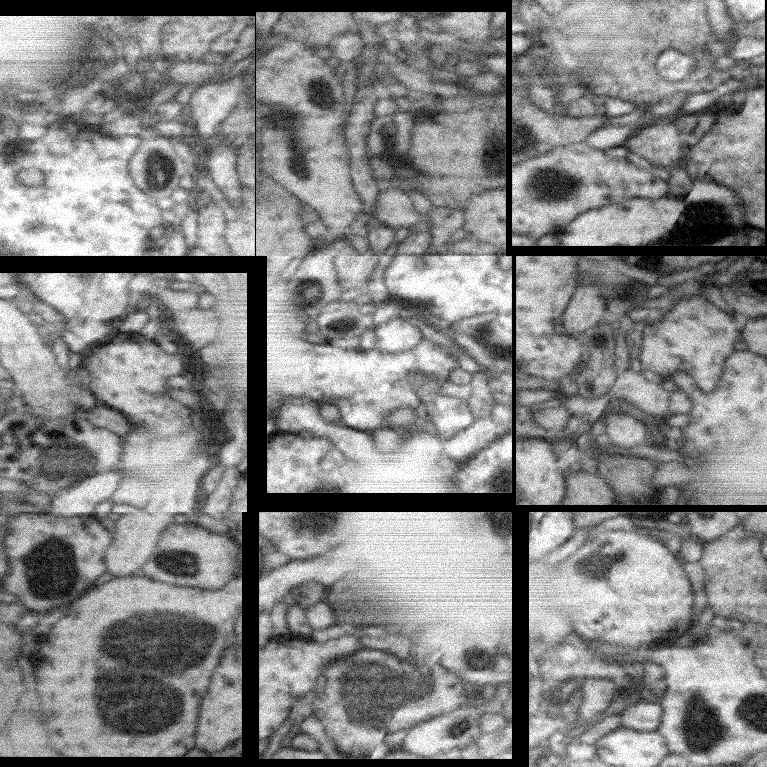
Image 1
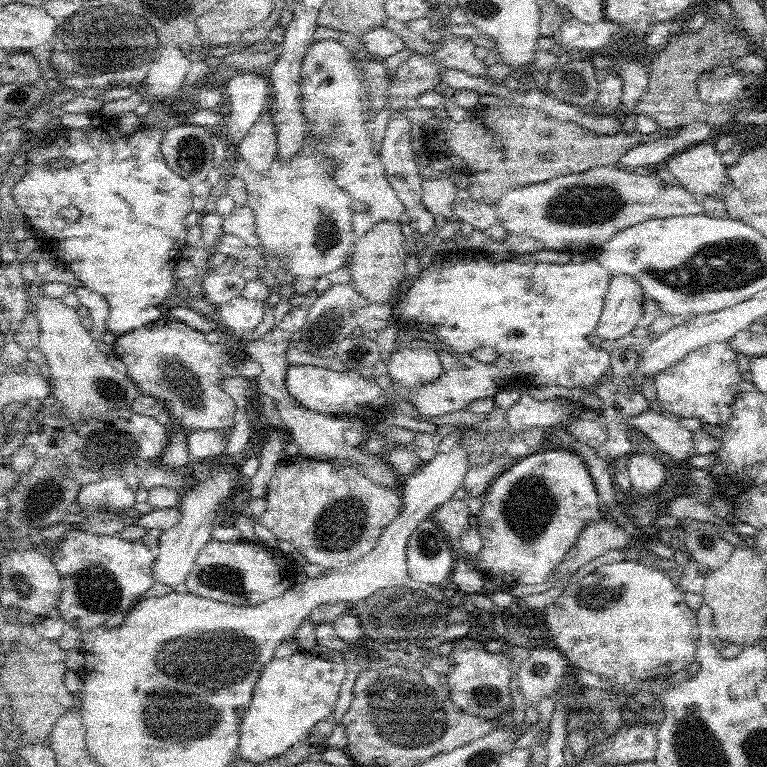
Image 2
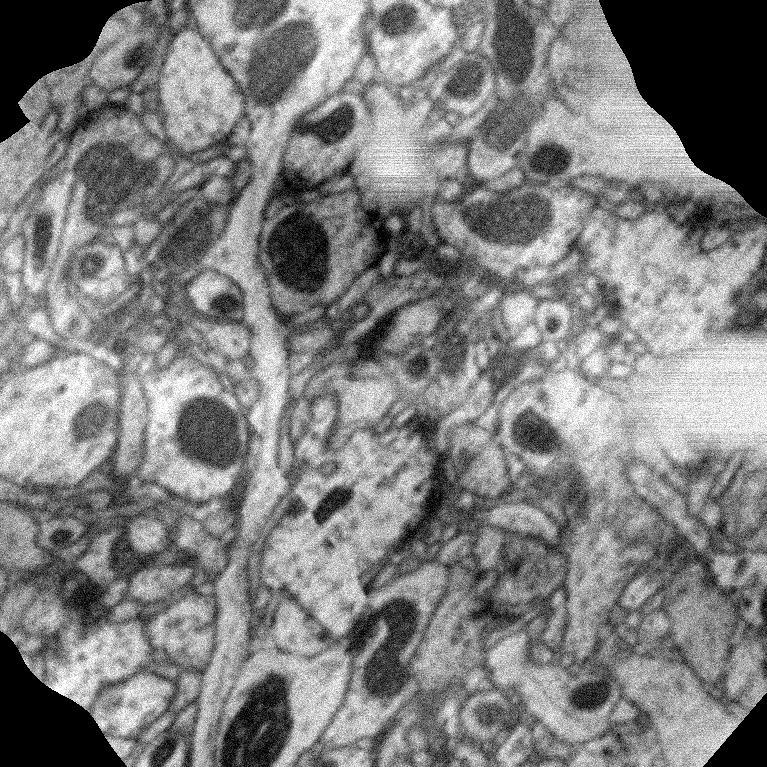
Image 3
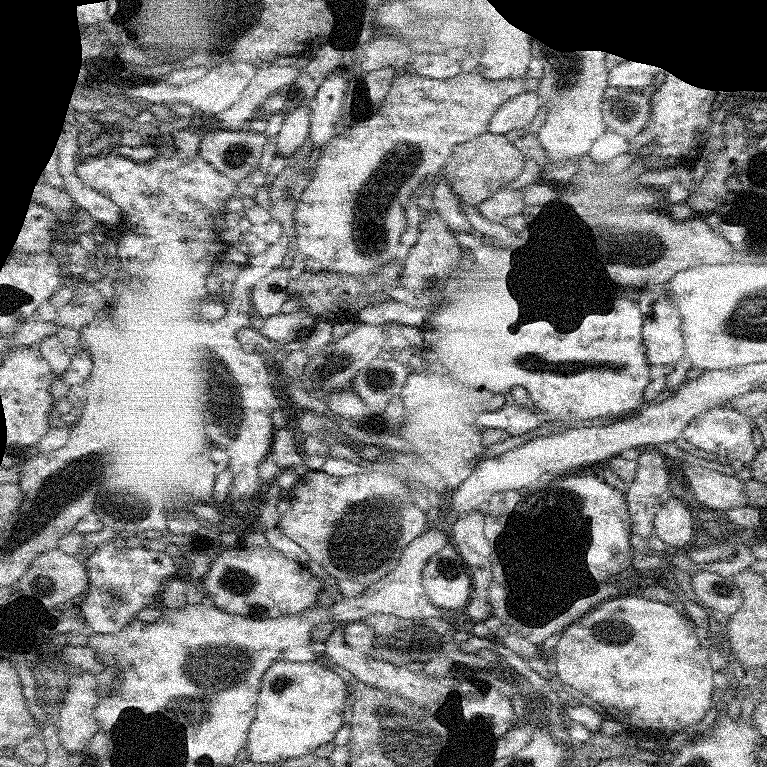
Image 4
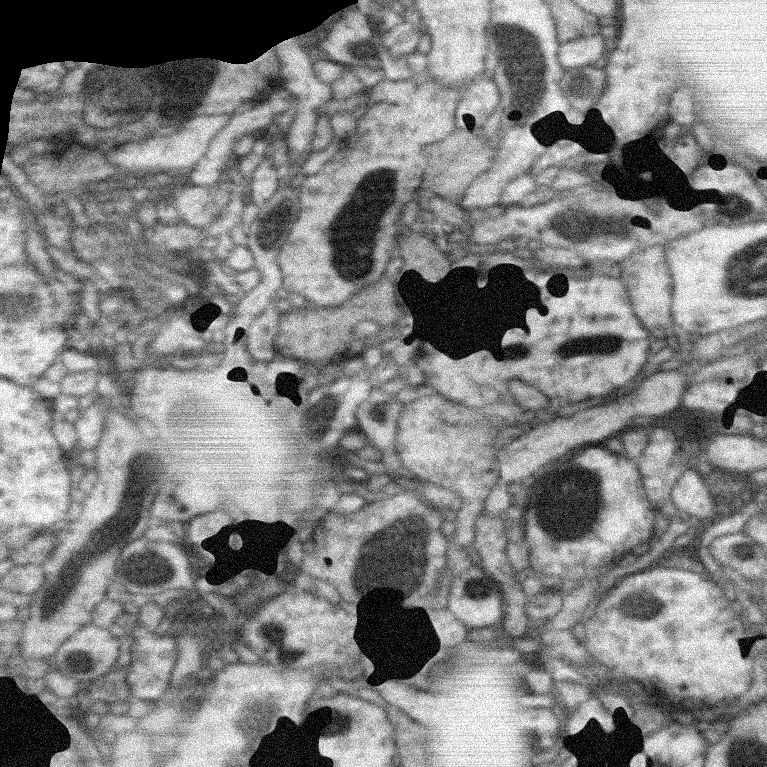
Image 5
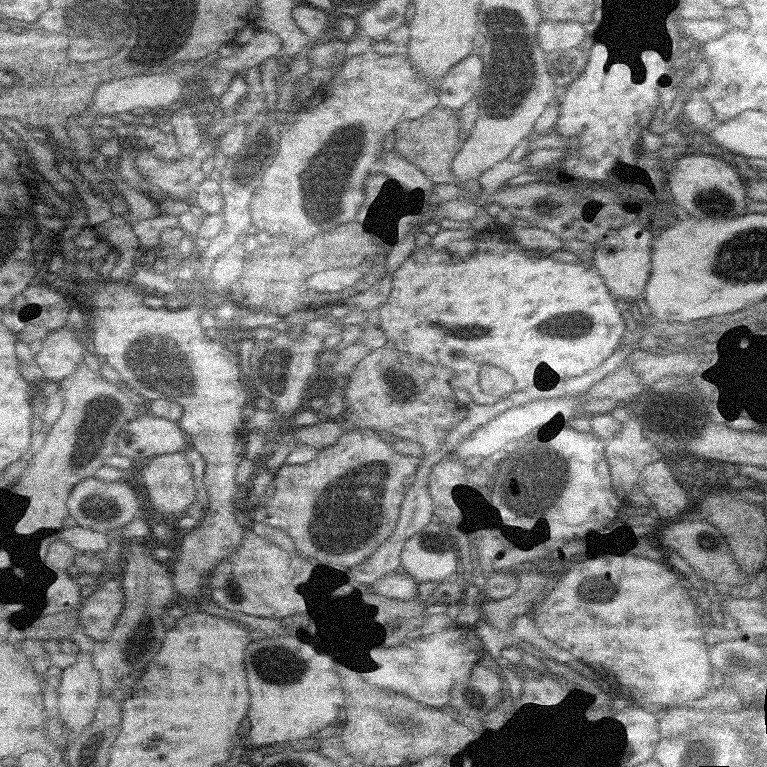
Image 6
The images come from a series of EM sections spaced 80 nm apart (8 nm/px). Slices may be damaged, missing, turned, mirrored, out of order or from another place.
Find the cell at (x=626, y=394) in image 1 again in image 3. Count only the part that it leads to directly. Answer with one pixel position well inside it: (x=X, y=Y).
(x=147, y=585)

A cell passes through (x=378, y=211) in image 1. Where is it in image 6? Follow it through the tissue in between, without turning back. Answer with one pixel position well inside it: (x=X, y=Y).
(x=518, y=89)

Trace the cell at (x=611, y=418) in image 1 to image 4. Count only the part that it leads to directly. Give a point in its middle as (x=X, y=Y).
(x=675, y=525)

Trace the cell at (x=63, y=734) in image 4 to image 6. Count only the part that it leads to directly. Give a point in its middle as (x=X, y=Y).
(x=81, y=689)

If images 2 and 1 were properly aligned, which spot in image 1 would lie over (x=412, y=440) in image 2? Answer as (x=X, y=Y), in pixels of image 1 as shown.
(x=392, y=414)

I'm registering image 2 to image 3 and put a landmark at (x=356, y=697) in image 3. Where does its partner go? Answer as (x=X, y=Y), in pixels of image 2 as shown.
(x=636, y=212)

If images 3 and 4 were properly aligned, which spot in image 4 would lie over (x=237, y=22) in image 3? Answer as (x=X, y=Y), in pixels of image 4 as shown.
(x=212, y=724)

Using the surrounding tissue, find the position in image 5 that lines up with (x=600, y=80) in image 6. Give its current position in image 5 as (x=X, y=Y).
(x=616, y=95)

